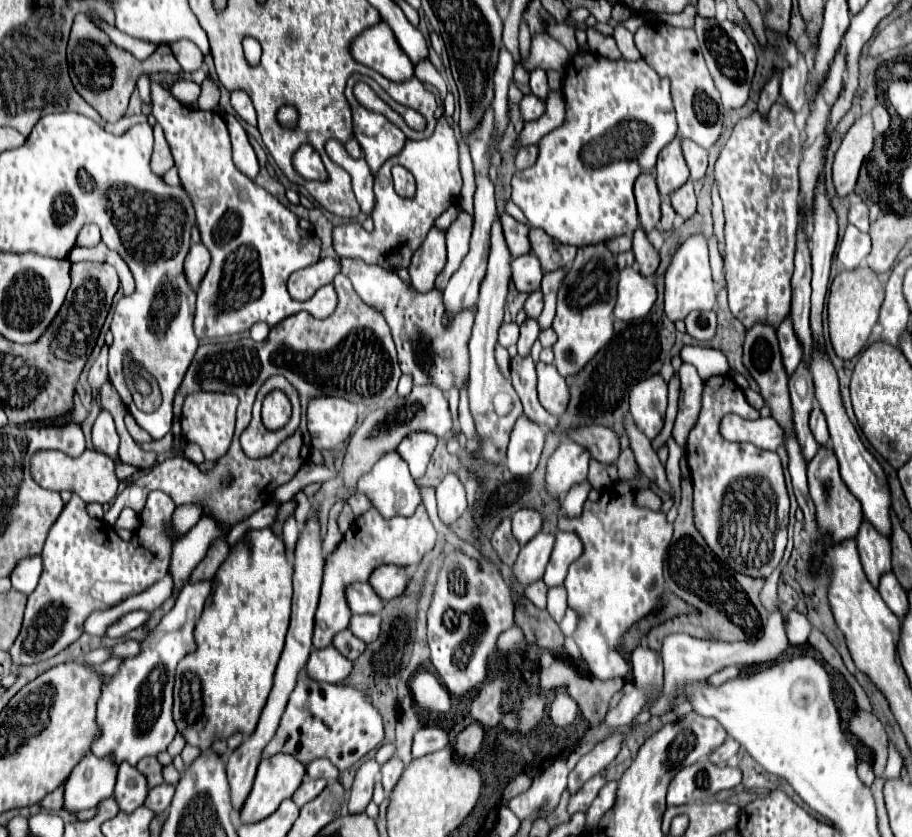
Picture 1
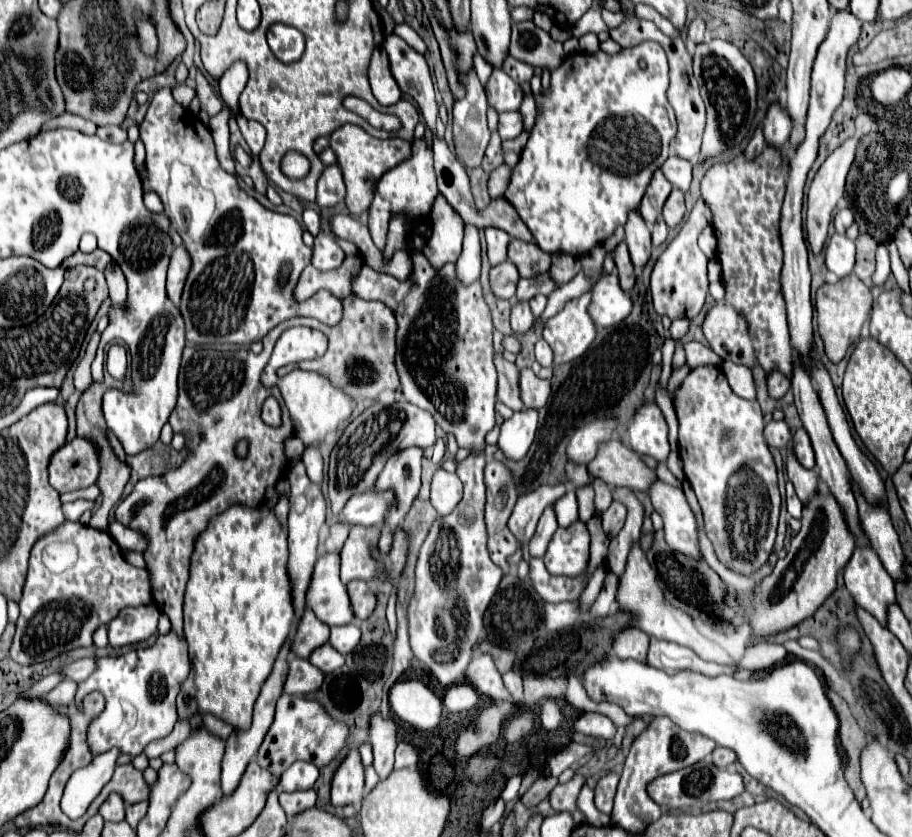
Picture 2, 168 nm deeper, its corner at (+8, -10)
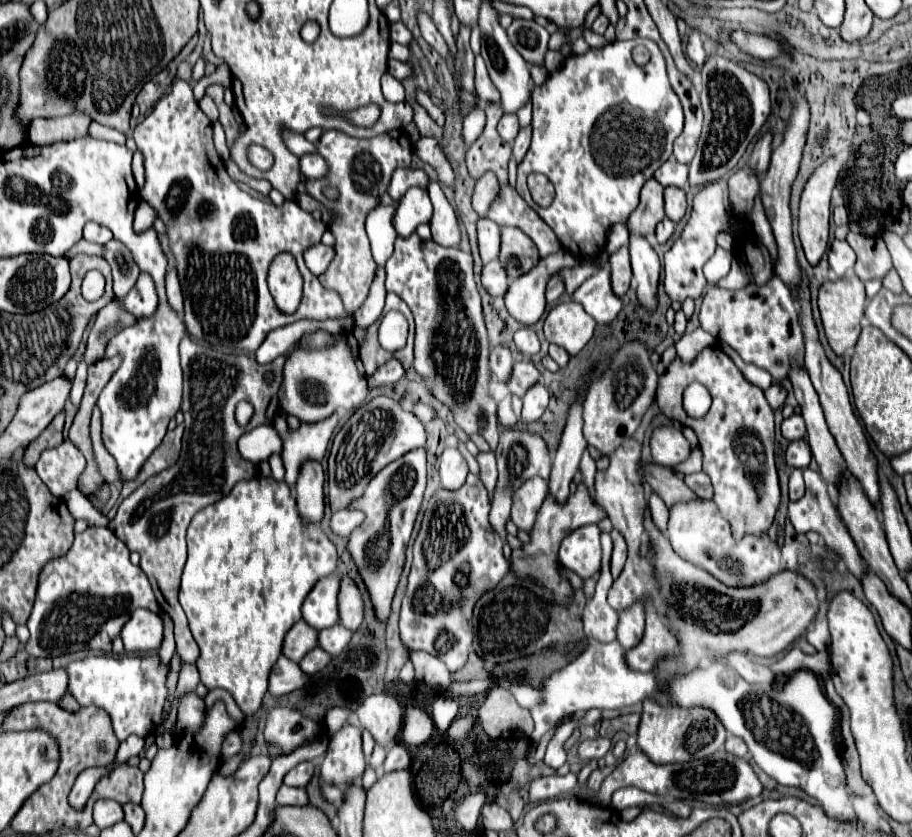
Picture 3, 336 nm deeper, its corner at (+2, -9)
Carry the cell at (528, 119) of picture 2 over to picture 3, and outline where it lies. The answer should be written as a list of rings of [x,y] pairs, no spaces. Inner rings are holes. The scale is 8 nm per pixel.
[[[531,125],[527,127],[521,127],[517,139],[515,139],[515,145],[513,145],[513,157],[517,159],[517,163],[525,157],[527,149],[529,149],[529,143],[531,143]]]

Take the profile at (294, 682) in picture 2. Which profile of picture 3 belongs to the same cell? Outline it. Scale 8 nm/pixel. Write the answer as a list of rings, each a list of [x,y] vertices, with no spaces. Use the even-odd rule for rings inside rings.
[[[285,655],[277,661],[277,665],[271,669],[269,675],[269,691],[273,695],[287,695],[301,687],[305,687],[309,681],[309,675],[301,671],[297,663],[287,659]]]

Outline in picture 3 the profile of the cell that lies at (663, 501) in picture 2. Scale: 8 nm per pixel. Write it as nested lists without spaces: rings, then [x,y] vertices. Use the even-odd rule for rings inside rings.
[[[691,499],[675,503],[669,509],[667,537],[679,557],[709,571],[725,585],[753,585],[781,571],[781,551],[775,543],[771,543],[769,535],[761,539],[745,537],[745,541],[741,543],[733,541],[729,523],[721,517],[717,505],[709,499]]]

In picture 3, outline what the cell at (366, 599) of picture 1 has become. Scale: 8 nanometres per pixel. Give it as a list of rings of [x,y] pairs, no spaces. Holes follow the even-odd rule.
[[[333,571],[311,589],[303,603],[303,619],[311,627],[321,631],[339,623],[339,587],[341,575]]]

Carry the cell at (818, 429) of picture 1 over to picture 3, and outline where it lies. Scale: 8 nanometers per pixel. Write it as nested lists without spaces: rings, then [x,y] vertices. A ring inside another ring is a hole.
[[[797,439],[797,441],[791,441],[789,447],[787,447],[787,463],[791,467],[799,467],[799,469],[805,469],[809,467],[813,459],[813,453],[811,453],[811,447],[805,439]]]

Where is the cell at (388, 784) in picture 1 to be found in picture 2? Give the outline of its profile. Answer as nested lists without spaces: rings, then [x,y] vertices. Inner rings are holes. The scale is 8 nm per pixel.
[[[381,712],[373,714],[369,744],[373,746],[373,766],[383,780],[393,770],[393,752],[397,746],[397,722],[393,718],[383,718]]]

